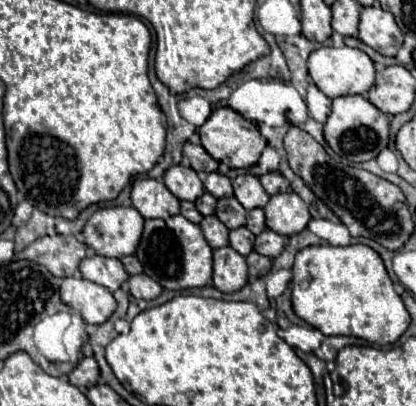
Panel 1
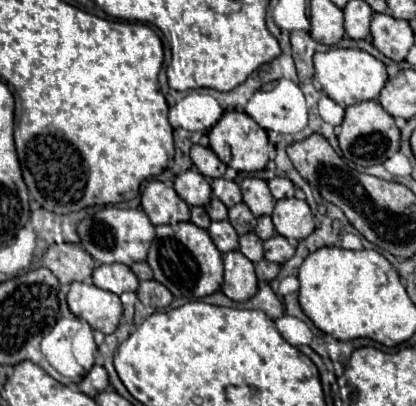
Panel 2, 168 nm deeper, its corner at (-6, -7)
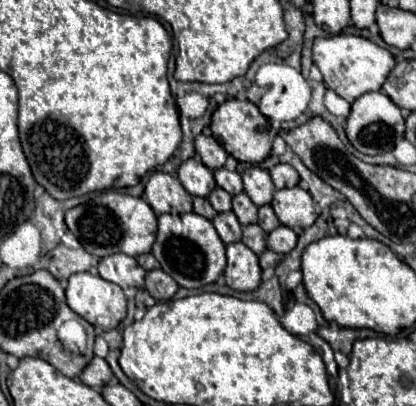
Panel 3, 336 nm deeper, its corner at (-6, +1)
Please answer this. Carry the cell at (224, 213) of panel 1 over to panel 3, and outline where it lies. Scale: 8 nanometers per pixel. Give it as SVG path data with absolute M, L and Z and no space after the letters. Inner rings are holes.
M240 192L240 194L236 194L232 198L232 210L238 216L238 220L240 220L242 226L248 226L248 224L254 224L256 222L258 208L252 204L252 200L248 198L246 192Z

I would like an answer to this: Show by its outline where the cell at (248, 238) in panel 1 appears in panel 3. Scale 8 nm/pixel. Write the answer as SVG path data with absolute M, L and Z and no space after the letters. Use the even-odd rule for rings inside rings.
M248 224L244 226L244 236L242 236L242 242L252 248L252 252L256 254L262 254L266 250L266 232L258 226L258 224Z

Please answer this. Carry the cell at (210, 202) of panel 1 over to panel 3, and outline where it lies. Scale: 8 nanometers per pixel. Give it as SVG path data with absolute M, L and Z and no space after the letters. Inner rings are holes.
M214 188L212 194L208 196L208 200L216 212L230 212L232 210L232 196L228 192L224 192L222 188Z

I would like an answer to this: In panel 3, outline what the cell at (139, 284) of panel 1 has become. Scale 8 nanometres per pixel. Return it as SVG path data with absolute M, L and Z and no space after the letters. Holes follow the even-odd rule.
M150 270L146 274L146 290L156 300L170 300L176 294L178 284L164 270Z

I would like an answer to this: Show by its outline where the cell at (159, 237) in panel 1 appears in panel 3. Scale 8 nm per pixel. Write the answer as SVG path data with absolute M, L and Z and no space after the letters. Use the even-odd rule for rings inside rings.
M188 212L182 216L160 214L152 254L160 262L162 270L170 274L178 282L178 286L184 288L202 288L206 284L212 284L226 268L224 242L216 234L214 224L196 212Z

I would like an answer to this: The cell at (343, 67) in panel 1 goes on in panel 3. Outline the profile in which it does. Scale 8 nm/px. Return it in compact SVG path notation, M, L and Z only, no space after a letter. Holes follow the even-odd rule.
M336 34L328 38L316 38L312 56L314 56L314 64L320 68L324 76L326 88L334 90L338 96L342 96L348 102L354 102L366 92L380 90L384 80L388 78L388 72L396 66L394 56L386 48L380 48L368 38L354 36L354 34Z

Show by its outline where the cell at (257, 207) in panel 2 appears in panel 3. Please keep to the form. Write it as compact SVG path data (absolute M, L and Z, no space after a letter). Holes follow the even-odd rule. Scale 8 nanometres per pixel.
M248 166L242 172L242 180L244 180L244 192L250 196L250 200L256 206L264 206L272 202L276 188L272 184L268 170L262 170L258 166Z

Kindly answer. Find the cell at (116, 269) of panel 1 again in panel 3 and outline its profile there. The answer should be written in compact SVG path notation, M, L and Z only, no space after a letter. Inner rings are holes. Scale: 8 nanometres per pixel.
M112 254L102 258L98 264L98 274L108 282L118 284L120 288L142 288L146 278L146 270L136 262L136 258L126 254Z

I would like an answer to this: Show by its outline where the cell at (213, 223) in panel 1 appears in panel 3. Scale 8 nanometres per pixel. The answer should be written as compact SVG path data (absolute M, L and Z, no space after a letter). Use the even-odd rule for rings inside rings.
M222 212L212 222L214 222L214 228L224 244L232 244L242 238L242 226L234 212Z

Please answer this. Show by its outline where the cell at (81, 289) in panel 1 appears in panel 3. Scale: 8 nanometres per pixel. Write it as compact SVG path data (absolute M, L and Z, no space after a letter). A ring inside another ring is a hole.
M78 272L68 278L66 302L78 316L104 330L116 328L126 316L122 288L90 272Z

